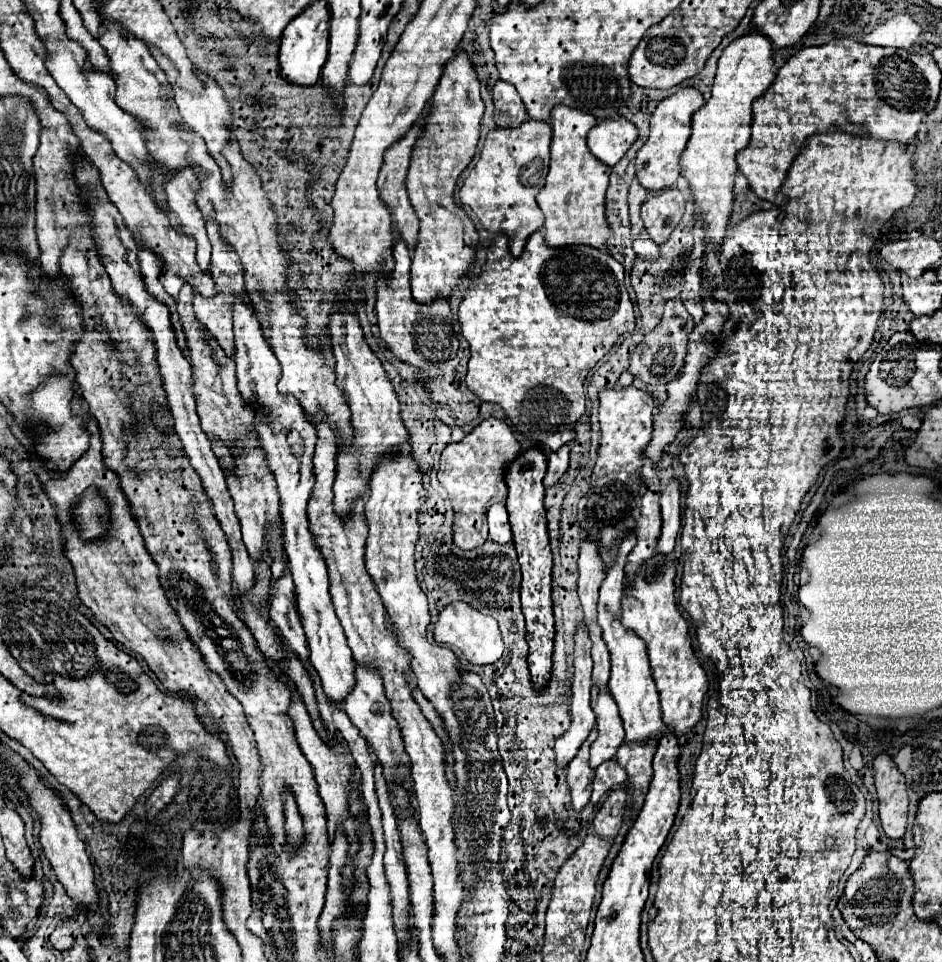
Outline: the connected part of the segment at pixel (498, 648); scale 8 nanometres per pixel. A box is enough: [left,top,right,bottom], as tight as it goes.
[432,602,504,664]

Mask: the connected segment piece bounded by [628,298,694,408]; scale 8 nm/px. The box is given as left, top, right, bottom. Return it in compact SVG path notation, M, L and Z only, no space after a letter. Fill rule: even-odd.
M676 298L676 300L668 300L666 308L664 308L664 318L658 324L656 330L652 330L650 334L646 334L644 342L636 348L636 352L630 358L630 368L628 372L634 376L634 386L646 394L650 394L654 398L656 408L662 408L662 404L666 402L666 382L676 378L676 372L682 370L684 366L684 358L688 352L688 336L694 330L694 322L690 318L690 314L686 312L684 304Z

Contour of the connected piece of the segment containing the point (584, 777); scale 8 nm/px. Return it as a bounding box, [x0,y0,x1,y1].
[568,728,598,812]

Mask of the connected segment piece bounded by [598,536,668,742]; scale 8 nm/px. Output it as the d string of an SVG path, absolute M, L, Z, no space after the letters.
M626 536L620 544L620 554L616 564L606 572L606 580L600 586L600 600L598 600L598 624L602 628L602 638L608 646L610 652L610 680L608 680L608 690L612 698L618 704L620 718L624 722L626 730L626 742L648 742L656 736L662 736L668 732L666 724L662 722L660 706L658 706L658 690L654 686L654 680L650 678L650 664L646 658L646 644L636 636L630 634L620 624L620 606L622 606L622 596L624 596L624 564L626 556L634 548L634 536Z

